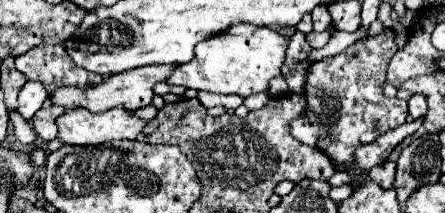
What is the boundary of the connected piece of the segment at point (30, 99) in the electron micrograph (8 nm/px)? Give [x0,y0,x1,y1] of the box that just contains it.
[18,81,48,121]

